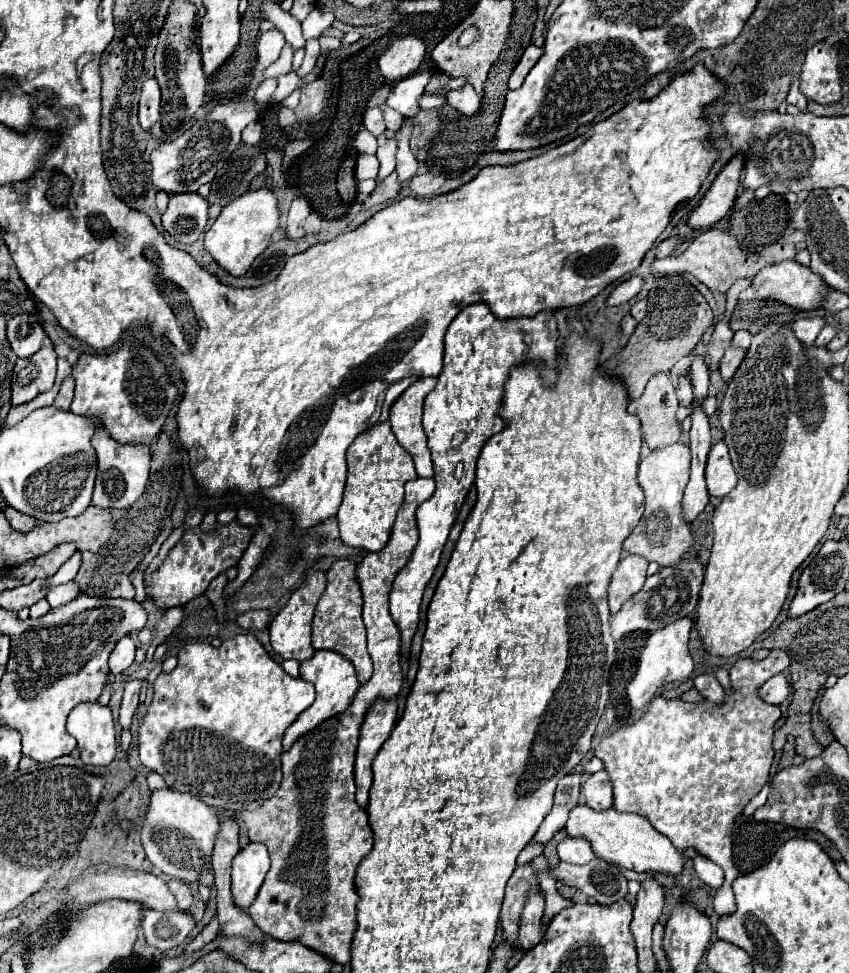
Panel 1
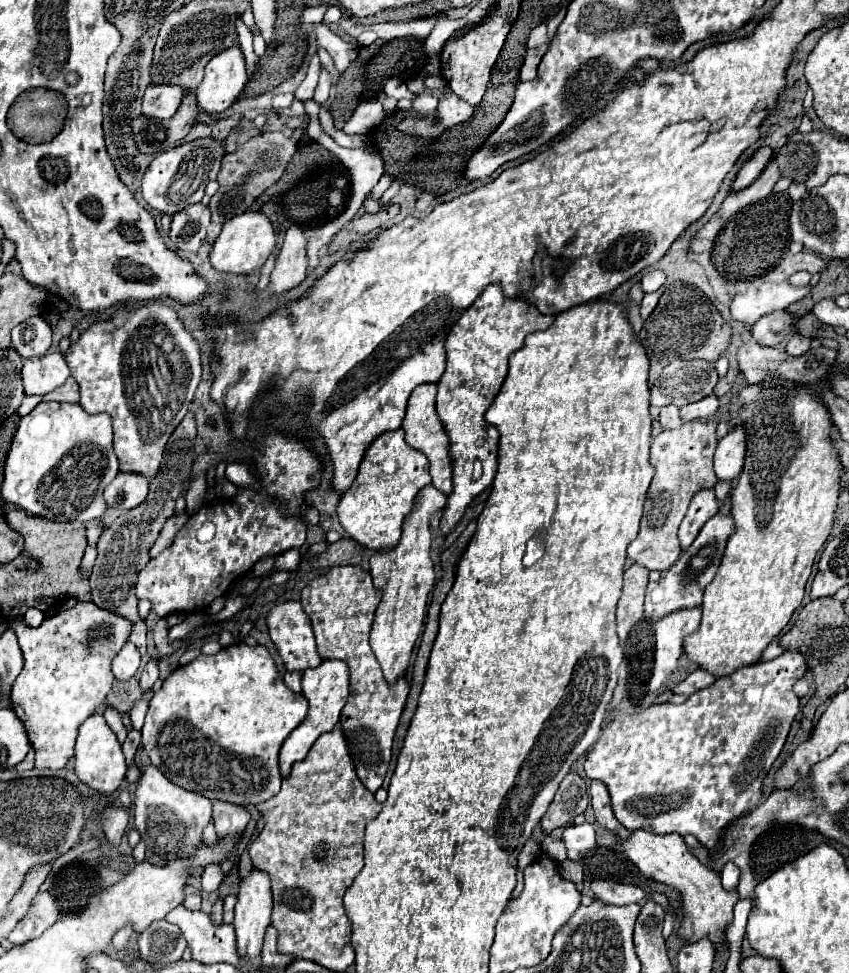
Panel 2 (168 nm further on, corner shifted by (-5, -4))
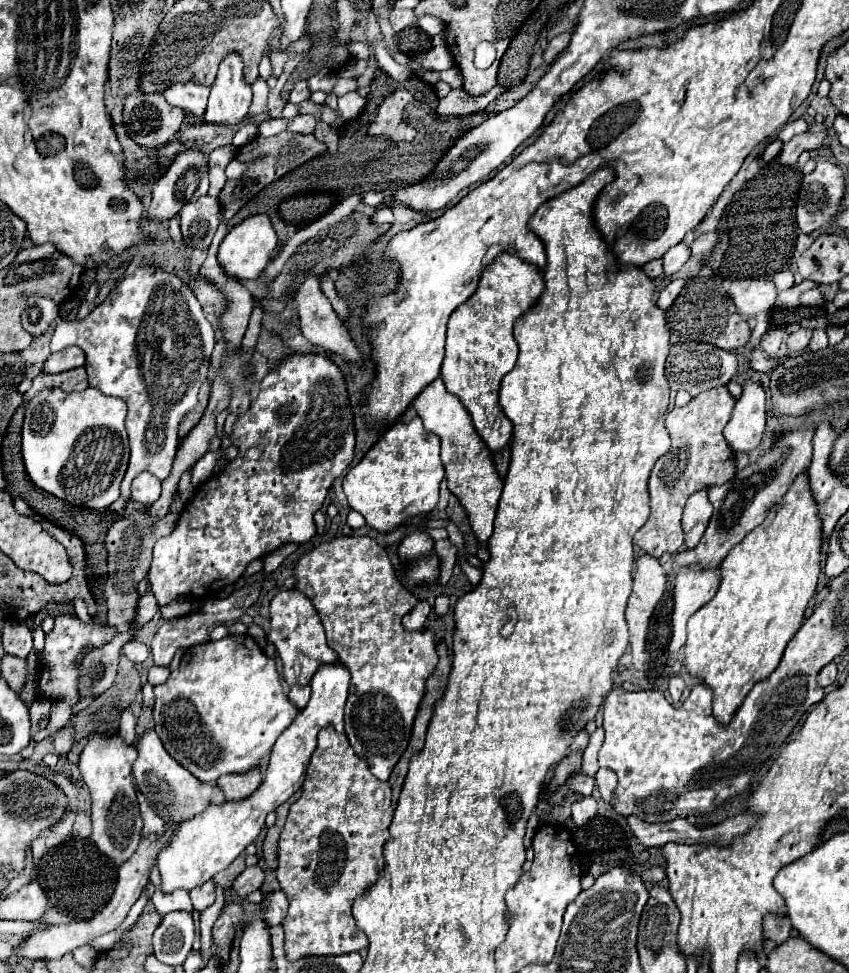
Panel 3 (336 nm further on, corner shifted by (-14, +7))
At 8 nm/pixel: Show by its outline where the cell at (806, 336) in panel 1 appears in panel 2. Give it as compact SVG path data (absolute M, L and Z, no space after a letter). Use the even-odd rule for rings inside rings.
M794 334L794 336L788 340L788 344L786 344L786 352L788 352L790 356L802 356L808 348L810 348L810 338L800 336L800 334Z

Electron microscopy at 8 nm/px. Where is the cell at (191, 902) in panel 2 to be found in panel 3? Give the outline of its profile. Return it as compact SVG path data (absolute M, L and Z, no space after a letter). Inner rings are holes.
M207 881L207 883L203 883L201 887L191 889L189 895L191 895L193 907L195 907L197 911L203 911L203 909L207 909L209 905L215 903L215 883L213 883L213 881Z

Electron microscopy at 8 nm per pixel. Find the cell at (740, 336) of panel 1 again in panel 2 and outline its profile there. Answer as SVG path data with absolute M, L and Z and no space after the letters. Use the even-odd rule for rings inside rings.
M774 310L770 314L764 314L754 326L752 326L752 338L762 346L780 346L784 340L792 336L794 330L794 316L786 310Z

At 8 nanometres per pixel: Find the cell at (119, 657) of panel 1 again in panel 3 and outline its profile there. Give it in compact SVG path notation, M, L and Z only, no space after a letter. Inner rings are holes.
M137 639L127 641L121 651L123 651L123 655L125 655L129 661L133 661L133 663L143 663L143 661L147 661L147 657L149 657L147 645L141 643L141 641L137 641Z

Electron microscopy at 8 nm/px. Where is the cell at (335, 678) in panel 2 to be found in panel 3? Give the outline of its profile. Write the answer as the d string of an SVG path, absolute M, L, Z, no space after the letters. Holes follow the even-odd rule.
M343 663L321 665L311 679L311 699L305 709L295 717L291 727L279 735L275 747L271 751L269 767L261 787L239 803L225 803L221 807L209 805L207 811L199 813L195 819L181 823L171 837L171 843L163 847L157 855L157 867L161 875L161 891L173 893L177 889L191 891L193 887L203 885L213 879L219 871L227 869L233 859L245 851L247 845L253 843L265 825L265 817L269 811L275 811L281 803L285 803L305 781L305 769L309 765L311 753L317 747L317 733L325 725L333 725L337 731L343 731L343 711L349 695L351 675Z

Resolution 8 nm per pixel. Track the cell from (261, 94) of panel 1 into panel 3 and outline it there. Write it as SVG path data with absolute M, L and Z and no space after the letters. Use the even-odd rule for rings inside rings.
M297 81L291 95L289 95L289 103L299 103L299 101L305 101L309 99L309 89L307 89L307 81Z

